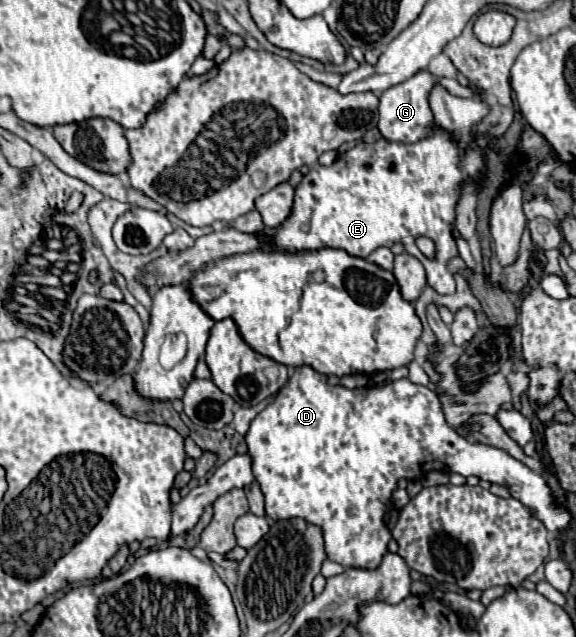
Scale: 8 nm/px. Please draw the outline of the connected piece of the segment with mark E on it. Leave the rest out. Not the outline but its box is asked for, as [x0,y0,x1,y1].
[264,123,494,293]

